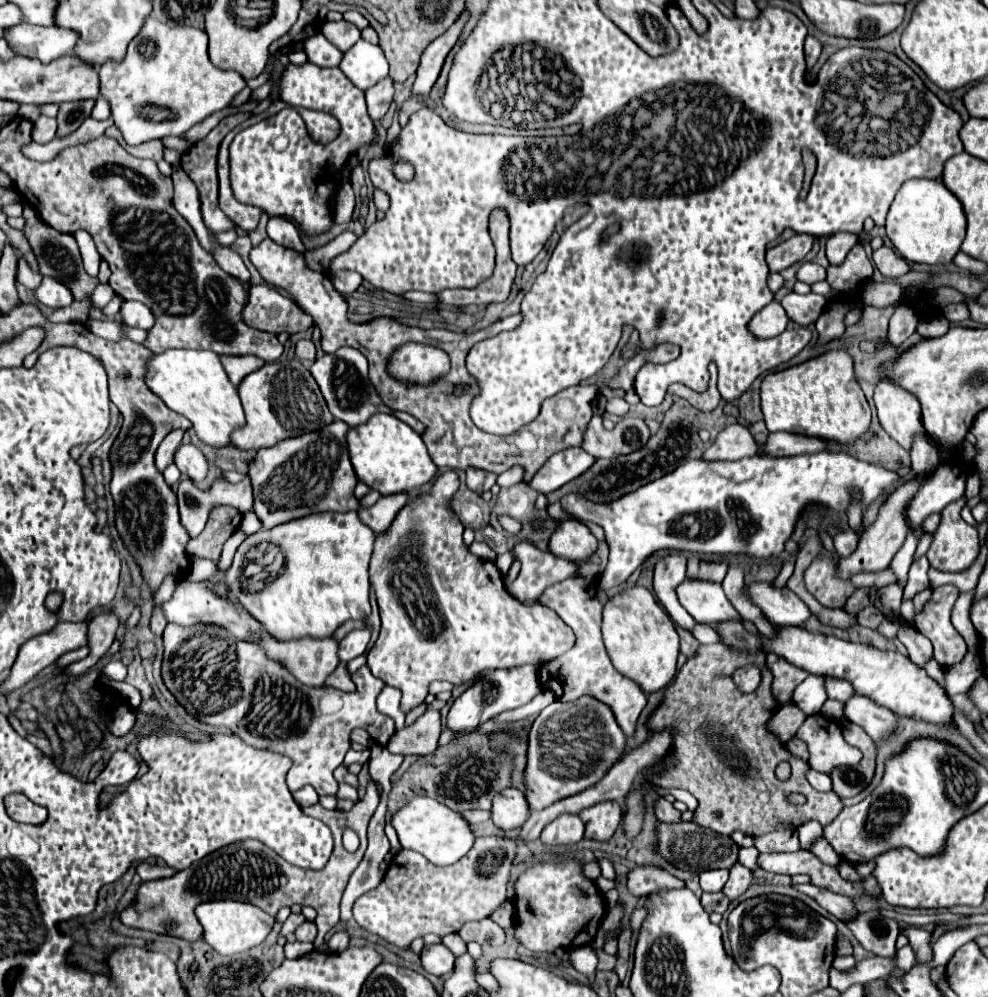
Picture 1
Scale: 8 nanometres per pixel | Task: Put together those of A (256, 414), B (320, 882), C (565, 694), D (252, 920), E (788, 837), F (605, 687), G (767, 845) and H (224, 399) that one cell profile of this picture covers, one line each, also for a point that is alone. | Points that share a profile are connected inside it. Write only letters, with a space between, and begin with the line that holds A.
A
B
C F
D
E G
H

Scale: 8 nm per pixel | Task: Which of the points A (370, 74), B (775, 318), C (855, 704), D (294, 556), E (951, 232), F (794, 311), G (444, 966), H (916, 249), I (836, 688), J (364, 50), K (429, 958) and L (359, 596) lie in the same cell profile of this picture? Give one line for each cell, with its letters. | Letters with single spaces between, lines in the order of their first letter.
A J
B
C
D L
E H
F
G K
I

